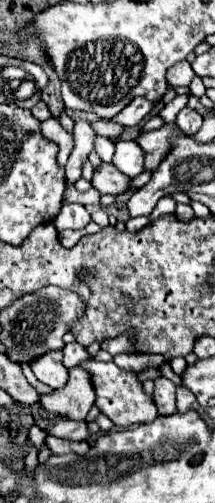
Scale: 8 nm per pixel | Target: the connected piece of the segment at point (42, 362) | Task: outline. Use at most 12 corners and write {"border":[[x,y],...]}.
{"border":[[52,350],[32,360],[30,368],[40,382],[62,388],[68,370],[62,352]]}

